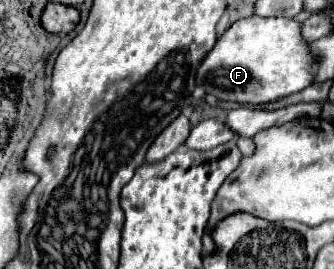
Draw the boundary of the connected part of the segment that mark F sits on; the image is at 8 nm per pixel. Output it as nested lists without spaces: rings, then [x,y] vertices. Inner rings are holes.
[[[247,17],[235,21],[227,33],[215,43],[213,51],[207,53],[207,59],[203,59],[199,71],[197,71],[197,85],[207,91],[207,95],[217,97],[219,101],[231,101],[231,103],[273,103],[283,97],[289,97],[293,93],[303,91],[305,87],[313,85],[317,77],[317,57],[311,53],[309,41],[303,39],[301,23],[291,17]]]

